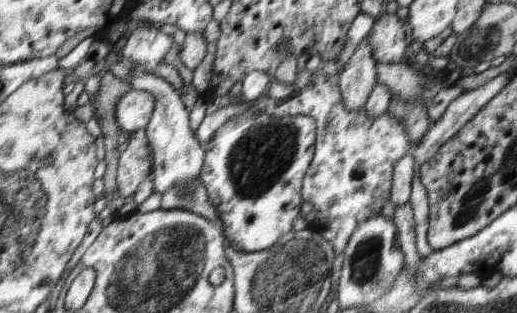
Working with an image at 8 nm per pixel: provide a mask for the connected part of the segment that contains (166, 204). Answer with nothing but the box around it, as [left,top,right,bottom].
[161,176,222,227]

